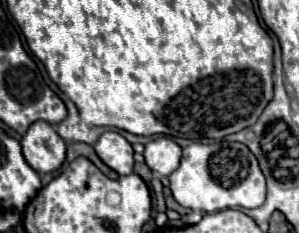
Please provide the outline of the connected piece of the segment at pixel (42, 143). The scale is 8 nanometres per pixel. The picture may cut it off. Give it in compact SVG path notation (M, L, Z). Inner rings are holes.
M35 121L21 139L23 157L37 173L51 173L65 161L67 143L47 121Z

